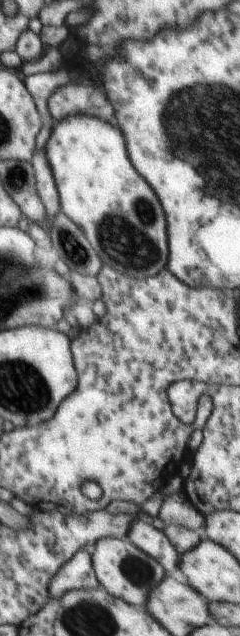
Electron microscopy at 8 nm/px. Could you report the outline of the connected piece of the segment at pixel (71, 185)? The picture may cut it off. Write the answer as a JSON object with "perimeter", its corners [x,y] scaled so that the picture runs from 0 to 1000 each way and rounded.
{"perimeter":[[[292,179],[221,190],[179,237],[246,305],[246,332],[329,357],[425,417],[546,437],[625,436],[692,417],[692,358],[667,319],[550,263],[525,219],[475,184],[438,189]]]}

